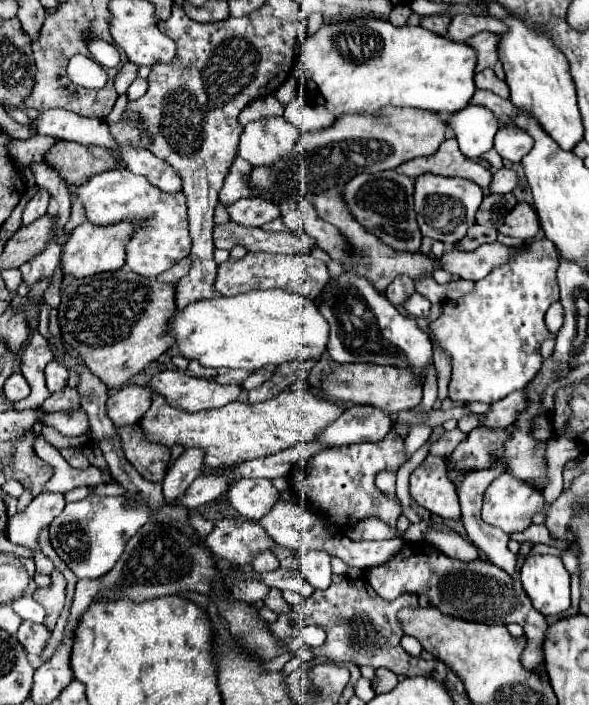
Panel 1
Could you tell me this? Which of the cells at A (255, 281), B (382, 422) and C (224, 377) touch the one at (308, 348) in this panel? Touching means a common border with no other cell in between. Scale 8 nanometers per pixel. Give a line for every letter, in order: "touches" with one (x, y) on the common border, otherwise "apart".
A: touches (270, 288)
B: apart
C: touches (235, 368)

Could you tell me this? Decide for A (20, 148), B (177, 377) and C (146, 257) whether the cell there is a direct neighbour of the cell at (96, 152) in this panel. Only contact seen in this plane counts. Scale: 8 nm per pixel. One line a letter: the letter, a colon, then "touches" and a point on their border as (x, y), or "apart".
A: touches (48, 149)
B: apart
C: touches (97, 173)

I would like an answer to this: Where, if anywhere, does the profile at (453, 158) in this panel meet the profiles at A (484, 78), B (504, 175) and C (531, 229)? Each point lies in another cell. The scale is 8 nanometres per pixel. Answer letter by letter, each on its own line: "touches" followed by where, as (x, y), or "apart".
A: apart
B: touches (489, 182)
C: apart

